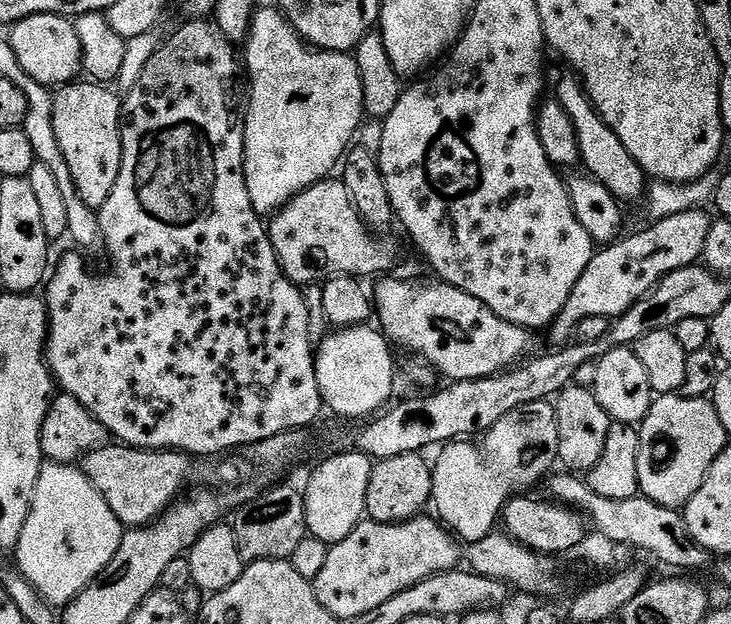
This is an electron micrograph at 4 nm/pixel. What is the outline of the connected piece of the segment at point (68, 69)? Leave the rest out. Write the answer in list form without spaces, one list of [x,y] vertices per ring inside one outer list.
[[[35,14],[34,17],[11,25],[10,39],[14,54],[18,54],[18,62],[22,62],[22,70],[26,70],[26,74],[30,74],[34,82],[59,90],[81,75],[84,66],[82,44],[78,42],[76,25],[69,17]]]

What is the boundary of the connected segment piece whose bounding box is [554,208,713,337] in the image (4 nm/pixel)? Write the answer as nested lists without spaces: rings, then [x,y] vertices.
[[[699,208],[686,210],[682,214],[674,214],[671,218],[662,218],[649,223],[649,228],[644,228],[641,232],[634,233],[633,236],[626,237],[627,235],[625,235],[623,238],[601,247],[593,255],[590,266],[586,266],[582,278],[578,278],[578,286],[574,286],[566,306],[556,317],[554,329],[556,328],[557,334],[571,337],[575,333],[576,327],[587,316],[615,318],[622,315],[623,312],[628,312],[630,306],[634,306],[644,295],[651,292],[656,283],[666,274],[697,263],[702,257],[702,246],[706,246],[706,234],[710,234],[710,226],[713,221],[713,217],[711,215],[707,216],[706,213],[707,211]]]

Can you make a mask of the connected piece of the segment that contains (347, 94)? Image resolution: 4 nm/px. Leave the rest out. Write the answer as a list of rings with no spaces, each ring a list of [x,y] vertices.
[[[272,6],[272,8],[257,7],[248,25],[248,34],[244,46],[244,52],[242,48],[242,60],[243,63],[244,60],[248,63],[248,80],[252,83],[252,93],[248,96],[248,117],[245,120],[243,117],[242,120],[244,129],[244,177],[246,178],[246,190],[250,190],[250,202],[254,206],[254,210],[260,217],[268,218],[279,212],[281,208],[285,208],[300,192],[305,192],[320,180],[329,179],[335,173],[332,172],[335,168],[337,171],[338,162],[343,161],[348,149],[353,147],[361,123],[366,116],[364,95],[362,94],[362,78],[355,55],[347,52],[313,50],[305,41],[301,40],[300,33],[293,30],[290,21],[281,14],[279,7],[276,6]]]

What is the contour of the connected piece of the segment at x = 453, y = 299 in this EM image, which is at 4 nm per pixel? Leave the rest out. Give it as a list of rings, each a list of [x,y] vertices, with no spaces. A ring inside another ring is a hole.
[[[392,278],[381,279],[376,294],[374,292],[374,316],[376,320],[380,319],[379,327],[393,345],[401,344],[402,347],[417,352],[424,359],[421,361],[431,365],[443,379],[445,376],[445,381],[477,380],[495,376],[519,365],[533,351],[533,333],[529,329],[519,328],[498,318],[498,314],[494,314],[490,306],[478,302],[478,298],[474,298],[474,294],[466,294],[466,290],[458,290],[443,282],[415,284],[412,280],[388,279]]]

